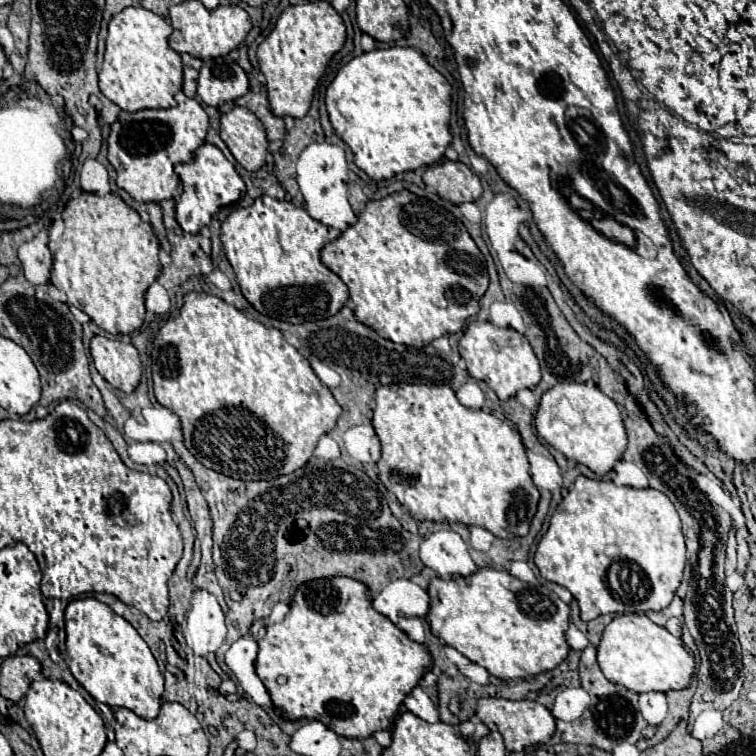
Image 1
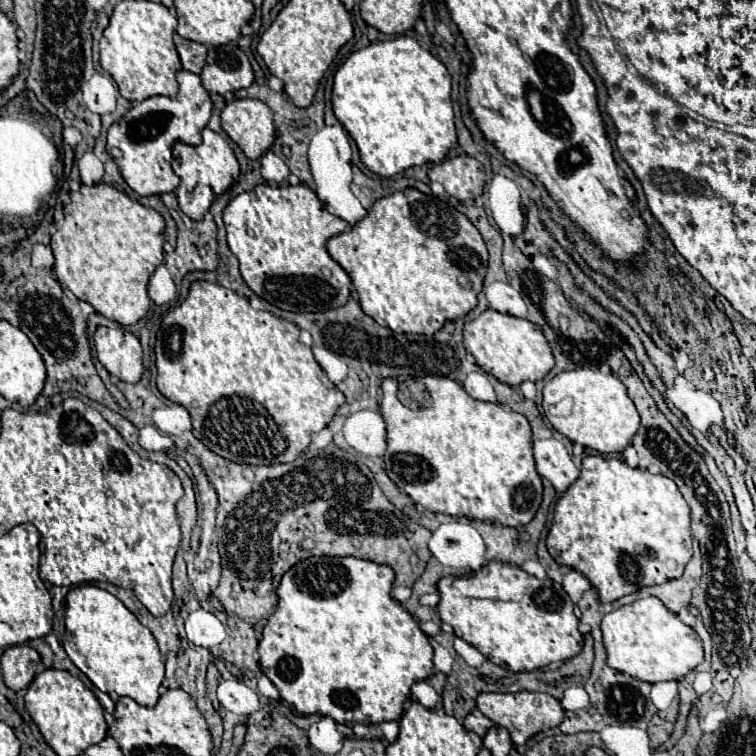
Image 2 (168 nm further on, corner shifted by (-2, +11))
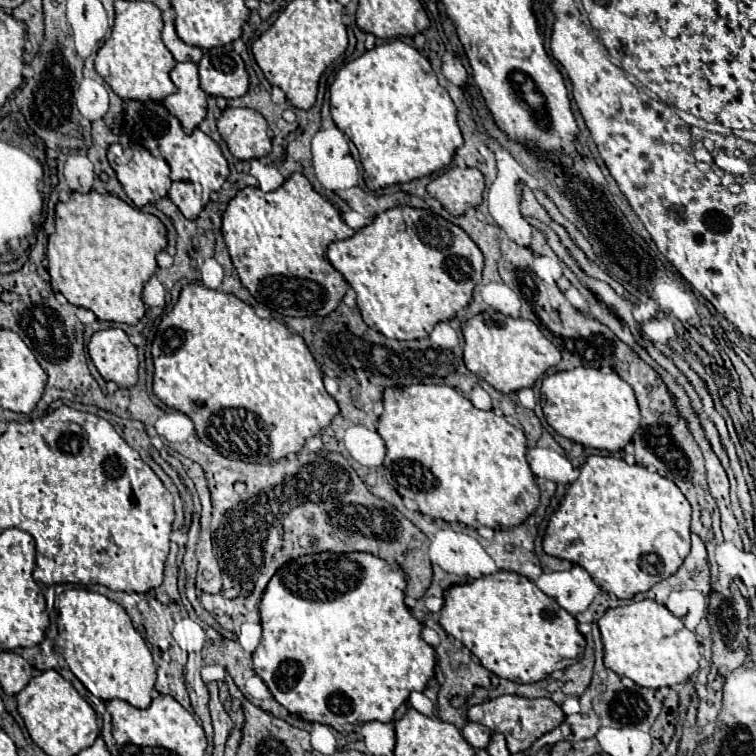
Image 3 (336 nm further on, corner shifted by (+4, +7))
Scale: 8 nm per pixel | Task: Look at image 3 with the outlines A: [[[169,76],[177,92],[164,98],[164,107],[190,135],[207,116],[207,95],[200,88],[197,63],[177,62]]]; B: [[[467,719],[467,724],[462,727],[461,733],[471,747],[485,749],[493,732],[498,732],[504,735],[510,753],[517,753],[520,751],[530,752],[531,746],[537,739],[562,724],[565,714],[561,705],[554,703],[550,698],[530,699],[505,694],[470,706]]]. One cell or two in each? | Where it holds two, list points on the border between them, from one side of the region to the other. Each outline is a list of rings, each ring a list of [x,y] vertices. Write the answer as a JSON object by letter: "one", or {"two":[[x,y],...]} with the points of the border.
{"A":"one","B":{"two":[[468,720],[483,723],[493,731]]}}

